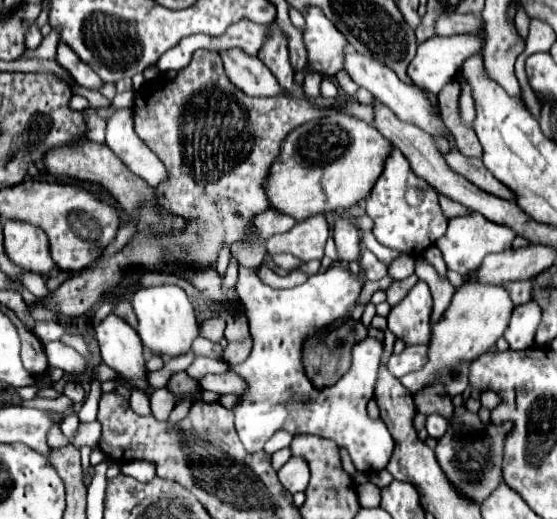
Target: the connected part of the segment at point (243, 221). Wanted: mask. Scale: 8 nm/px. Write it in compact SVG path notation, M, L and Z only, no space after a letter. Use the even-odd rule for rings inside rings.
M271 21L267 27L269 27L269 31L271 31L273 35L267 37L267 43L263 43L263 47L259 49L259 55L257 55L257 57L271 69L271 73L275 75L275 79L277 79L279 85L283 87L285 95L279 95L279 97L259 97L259 99L245 95L245 93L243 93L241 89L237 89L237 87L229 81L229 77L225 75L221 57L219 57L217 53L213 53L213 51L203 51L203 49L195 51L195 55L193 55L193 59L191 59L191 63L189 63L187 67L183 67L183 69L179 69L179 71L175 71L175 73L173 73L173 71L167 71L165 75L159 73L155 79L145 81L143 87L135 93L135 101L133 101L135 133L137 133L139 139L161 159L161 163L163 163L165 169L167 169L167 181L163 181L159 187L155 187L155 203L159 205L159 209L167 211L167 215L179 215L179 217L187 223L187 231L183 231L183 235L157 235L157 237L153 237L153 235L139 235L139 233L137 233L137 235L133 237L133 241L131 241L129 245L125 245L121 251L113 253L113 255L107 257L107 259L99 259L93 267L87 267L87 269L75 273L73 277L69 277L63 285L59 285L53 293L49 293L49 297L47 297L45 301L39 301L43 307L47 307L47 309L53 311L53 313L61 313L61 315L65 315L65 317L77 317L77 315L83 315L83 313L91 311L93 305L95 305L103 295L109 295L111 291L115 291L115 289L121 285L125 273L129 273L129 271L133 271L133 269L145 269L145 271L165 273L165 269L157 269L157 267L155 267L153 257L157 257L159 261L163 261L163 263L169 267L167 273L171 273L175 265L179 267L179 261L181 261L181 263L195 263L195 267L207 267L207 263L211 263L211 265L215 263L221 244L225 243L225 241L227 241L229 245L233 245L233 243L249 241L249 239L255 239L255 237L257 237L257 231L255 231L255 227L253 227L253 217L257 217L259 213L263 213L263 211L269 209L269 199L267 199L267 193L265 193L265 181L267 181L265 177L269 175L269 169L271 169L271 163L275 161L275 155L279 155L279 147L281 147L283 139L285 139L295 127L299 127L299 125L303 125L303 123L307 123L307 121L311 121L311 119L315 119L315 117L331 115L329 111L319 111L319 107L311 107L311 103L307 103L307 101L303 99L303 85L299 85L299 83L295 81L295 69L293 69L291 61L289 61L289 41L287 41L287 37L285 37L285 33L281 31L281 27L279 27L277 21Z

